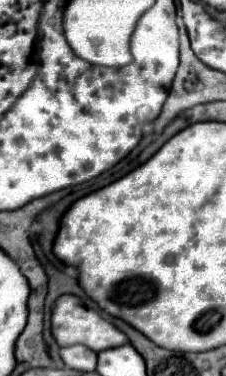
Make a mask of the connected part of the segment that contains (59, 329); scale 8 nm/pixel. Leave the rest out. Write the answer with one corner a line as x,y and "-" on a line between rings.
61,295
55,301
55,309
51,315
51,325
53,325
53,337
59,343
59,347
69,347
69,345
87,345
93,351
105,351
113,347
127,345
127,335
119,331
113,323
103,319
95,309
89,309
81,303
79,297
75,295

